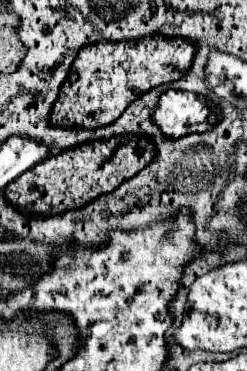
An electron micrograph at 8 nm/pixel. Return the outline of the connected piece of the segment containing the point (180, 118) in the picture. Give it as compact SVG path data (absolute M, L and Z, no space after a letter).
M168 89L160 95L158 105L152 113L152 123L168 139L180 139L188 133L210 131L218 121L220 113L212 107L212 125L208 123L210 107L204 97L188 91Z

